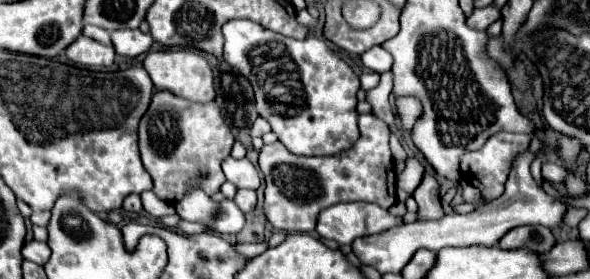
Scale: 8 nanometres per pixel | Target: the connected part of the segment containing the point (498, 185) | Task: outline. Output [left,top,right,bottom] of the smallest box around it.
[461,133,531,201]

